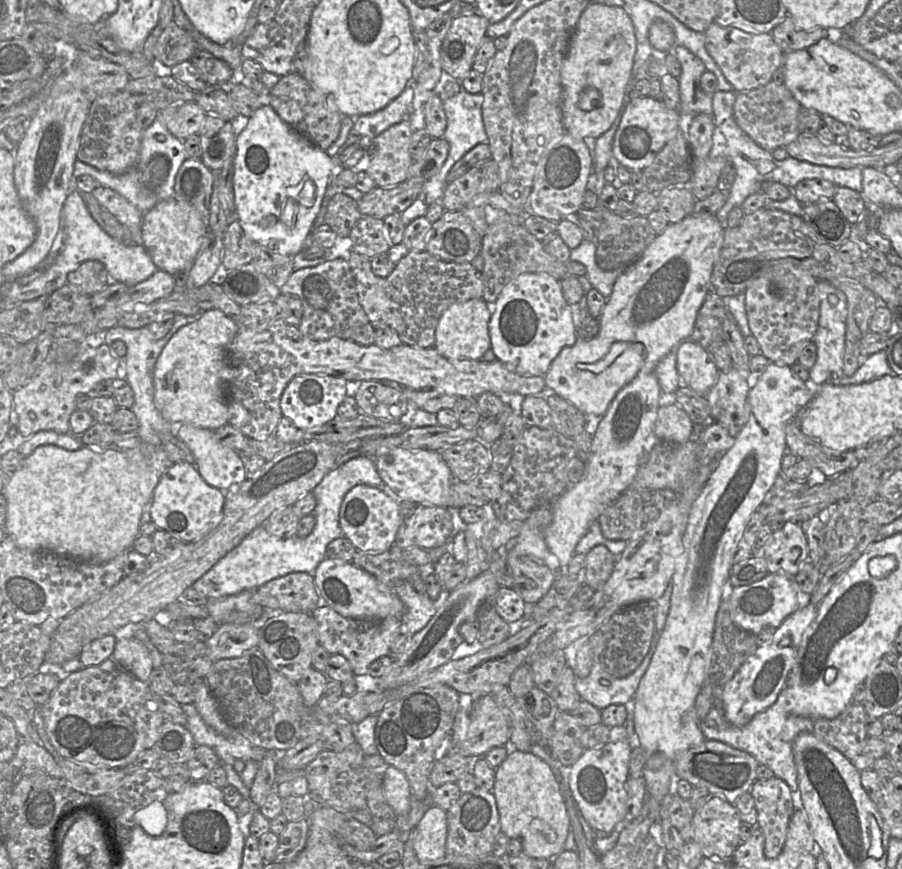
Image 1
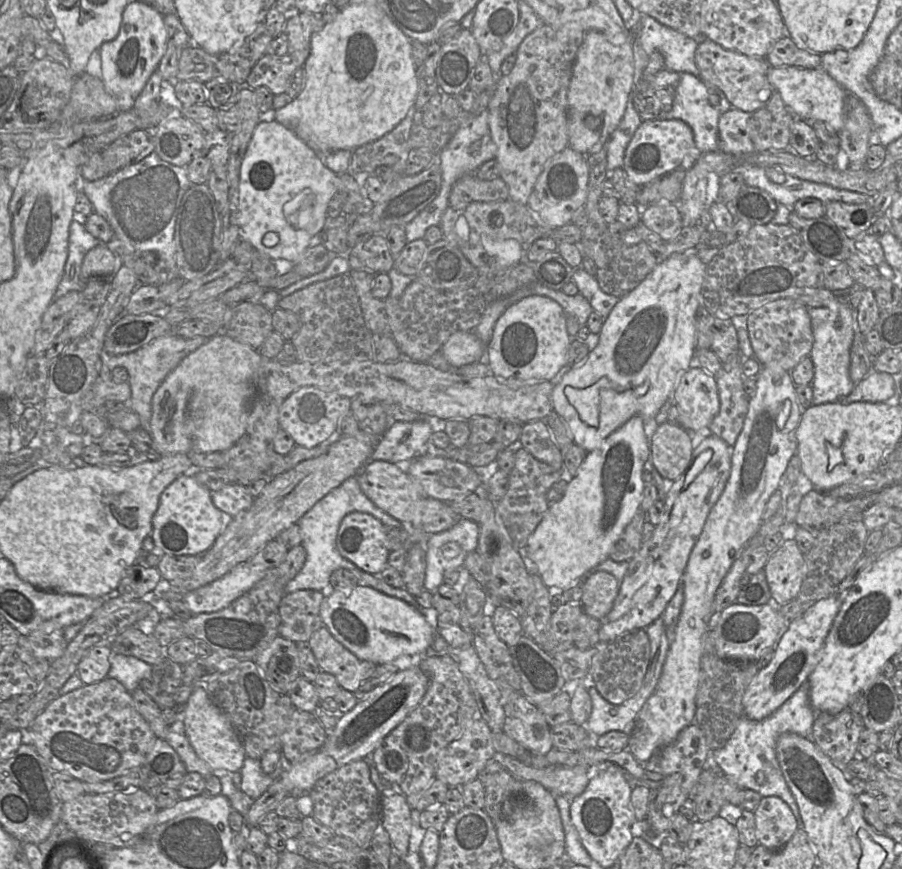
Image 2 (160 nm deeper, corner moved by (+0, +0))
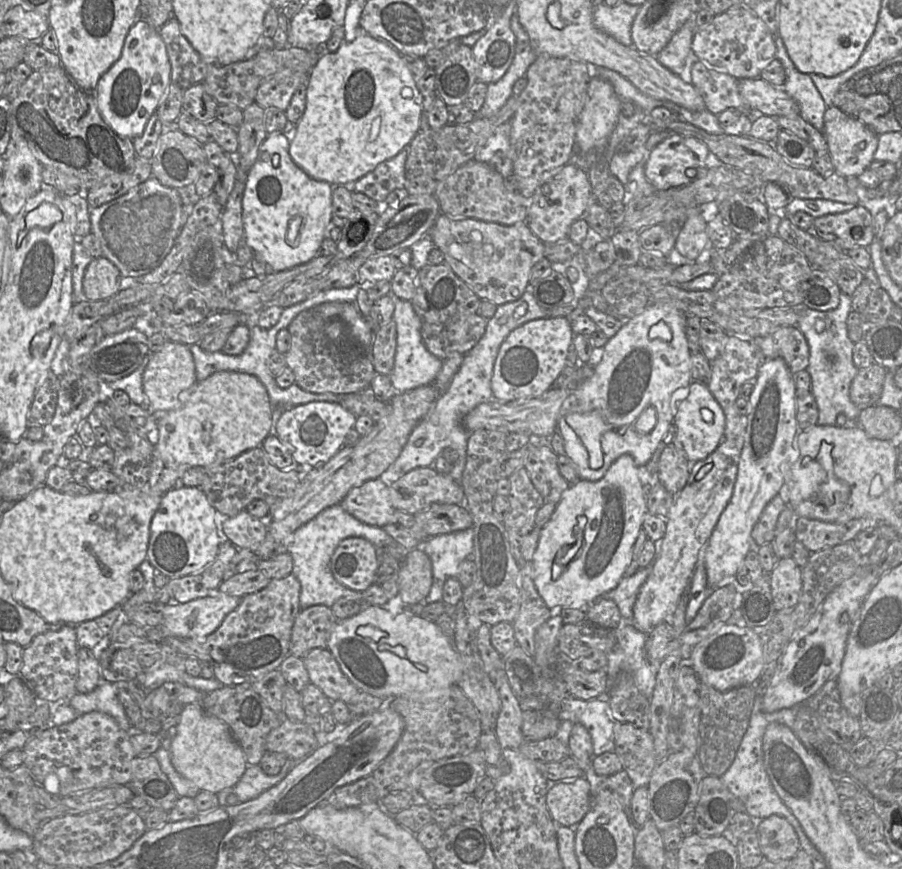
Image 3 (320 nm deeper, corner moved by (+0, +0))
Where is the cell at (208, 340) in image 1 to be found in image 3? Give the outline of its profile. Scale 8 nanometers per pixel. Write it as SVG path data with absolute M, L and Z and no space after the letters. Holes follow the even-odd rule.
M218 371L198 381L188 392L188 399L177 410L164 411L158 420L159 437L153 448L149 478L149 494L163 497L173 489L176 481L192 467L208 467L232 460L241 453L262 446L271 434L272 405L265 386L253 375Z

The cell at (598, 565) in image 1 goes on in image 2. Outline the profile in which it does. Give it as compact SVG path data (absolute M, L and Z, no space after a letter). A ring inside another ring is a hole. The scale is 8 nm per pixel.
M593 570L582 580L582 610L602 621L612 610L619 593L618 580L606 571Z

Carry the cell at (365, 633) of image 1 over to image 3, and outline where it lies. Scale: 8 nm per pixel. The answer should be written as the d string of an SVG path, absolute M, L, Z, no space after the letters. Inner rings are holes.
M315 648L303 658L310 683L316 685L332 702L341 700L347 704L354 695L361 692L342 672L339 664L328 648Z

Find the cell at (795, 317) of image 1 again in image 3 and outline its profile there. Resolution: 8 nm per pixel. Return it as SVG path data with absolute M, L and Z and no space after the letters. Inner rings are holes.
M797 326L780 327L769 335L753 341L766 359L782 358L792 374L808 367L809 347Z

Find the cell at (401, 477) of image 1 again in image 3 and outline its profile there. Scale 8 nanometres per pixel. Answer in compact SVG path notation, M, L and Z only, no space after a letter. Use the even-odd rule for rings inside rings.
M381 478L351 489L341 506L359 521L382 528L396 511L391 503L390 487Z

